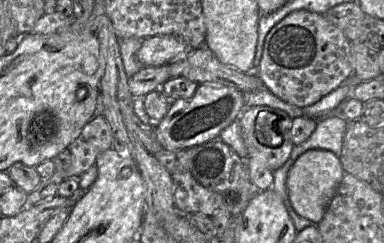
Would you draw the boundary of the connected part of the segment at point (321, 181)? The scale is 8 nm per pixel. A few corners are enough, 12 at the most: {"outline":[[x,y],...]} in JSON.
{"outline":[[311,149],[286,182],[295,212],[318,224],[344,175],[339,157]]}

